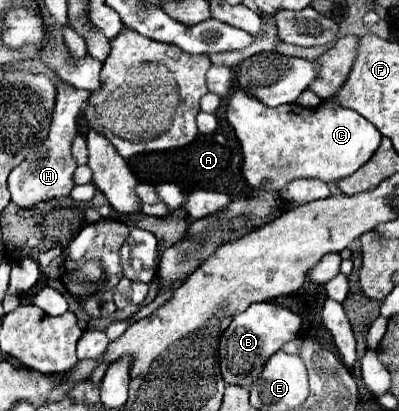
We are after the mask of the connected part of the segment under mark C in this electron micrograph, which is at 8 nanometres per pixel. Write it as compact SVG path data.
M210 65L206 83L210 93L226 101L226 119L234 127L244 155L242 171L254 189L260 187L264 179L270 181L272 189L284 189L298 177L316 177L334 183L358 171L380 145L380 131L338 101L328 99L314 109L296 103L268 107L246 89L236 87L234 69L226 65Z

